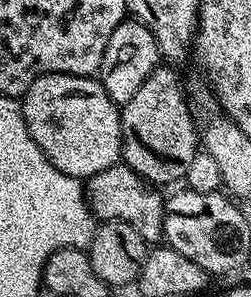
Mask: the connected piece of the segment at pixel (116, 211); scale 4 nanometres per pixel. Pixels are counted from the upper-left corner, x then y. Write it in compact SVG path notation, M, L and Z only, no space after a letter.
M118 164L111 168L103 168L103 172L87 179L83 189L85 201L88 202L94 219L131 224L131 228L135 228L135 232L139 232L139 236L143 236L147 244L157 244L164 239L165 198L162 191L152 182L146 182L138 176L131 167Z

